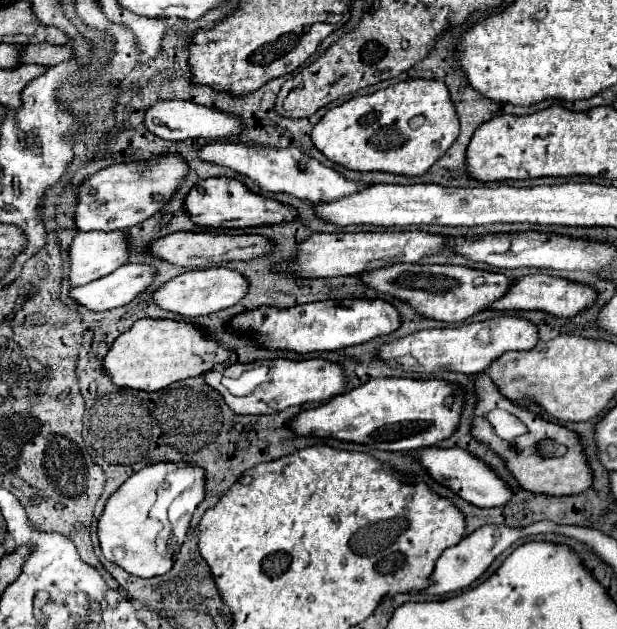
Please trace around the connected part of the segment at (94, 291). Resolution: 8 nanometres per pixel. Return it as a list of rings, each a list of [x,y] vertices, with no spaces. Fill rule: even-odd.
[[[122,265],[90,285],[70,289],[70,297],[88,311],[110,311],[130,303],[138,293],[142,293],[152,283],[154,273],[156,271],[150,265]]]

